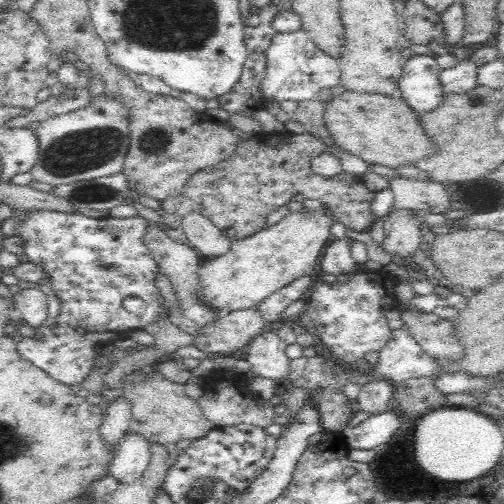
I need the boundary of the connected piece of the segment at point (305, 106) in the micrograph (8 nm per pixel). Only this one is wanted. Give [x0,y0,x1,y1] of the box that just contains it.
[290,98,331,145]

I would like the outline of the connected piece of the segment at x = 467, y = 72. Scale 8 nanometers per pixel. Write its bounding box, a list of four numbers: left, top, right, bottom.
[438,59,477,94]

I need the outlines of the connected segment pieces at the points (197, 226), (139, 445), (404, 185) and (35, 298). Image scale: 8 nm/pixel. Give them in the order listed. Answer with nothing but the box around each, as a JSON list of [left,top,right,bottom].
[[181,210,231,257],[109,434,150,486],[368,176,450,244],[8,289,48,327]]

